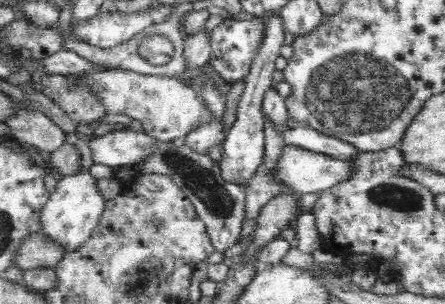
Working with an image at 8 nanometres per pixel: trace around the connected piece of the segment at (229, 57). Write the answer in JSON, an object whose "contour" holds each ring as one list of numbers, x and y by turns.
{"contour":[[266,16,255,17,254,20,224,19,224,22,211,32,211,53,208,57,211,68,229,84,233,84,236,77,244,78,262,46,265,30]]}

